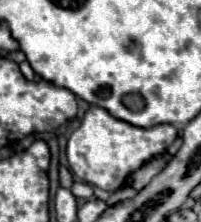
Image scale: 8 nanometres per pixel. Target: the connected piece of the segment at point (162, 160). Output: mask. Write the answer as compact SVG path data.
M164 153L162 157L156 157L154 161L147 162L128 177L126 185L128 185L128 187L134 187L137 191L142 190L146 187L146 183L150 183L150 181L166 167L168 161L170 161L170 155Z

